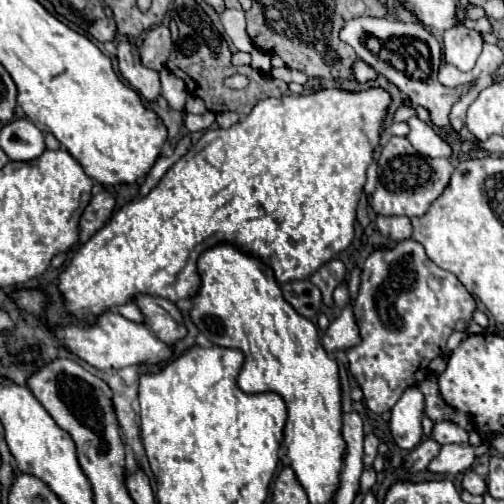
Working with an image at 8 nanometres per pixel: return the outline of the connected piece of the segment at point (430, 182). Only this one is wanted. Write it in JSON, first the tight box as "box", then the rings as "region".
{"box":[372,137,454,215],"region":[[[390,137],[378,161],[378,183],[372,195],[372,207],[380,215],[424,215],[448,187],[452,171],[454,165],[450,169],[450,159],[432,159],[420,155],[406,137]]]}

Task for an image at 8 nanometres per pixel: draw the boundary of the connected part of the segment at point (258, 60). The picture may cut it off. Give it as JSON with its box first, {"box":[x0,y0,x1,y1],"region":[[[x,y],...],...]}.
{"box":[251,46,271,73],"region":[[[256,46],[252,49],[251,53],[251,67],[259,70],[261,73],[269,73],[271,69],[271,55],[260,51]]]}

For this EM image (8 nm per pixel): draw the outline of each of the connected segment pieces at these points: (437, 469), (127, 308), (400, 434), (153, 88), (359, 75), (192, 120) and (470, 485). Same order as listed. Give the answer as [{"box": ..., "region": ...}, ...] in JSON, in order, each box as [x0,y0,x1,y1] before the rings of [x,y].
[{"box":[428,443,490,475],"region":[[[470,443],[468,445],[444,445],[440,449],[440,455],[436,459],[432,459],[432,463],[428,465],[428,469],[432,473],[442,473],[442,475],[456,475],[456,473],[462,473],[466,469],[472,467],[472,463],[486,455],[490,451],[488,445],[478,445],[478,447],[472,447]]]},{"box":[116,303,144,323],"region":[[[136,303],[120,305],[120,307],[116,307],[116,311],[118,311],[120,315],[124,315],[126,319],[134,321],[134,323],[144,323],[144,315],[142,315],[142,311],[138,309],[138,305],[136,305]]]},{"box":[390,387,424,451],"region":[[[410,387],[392,407],[390,433],[394,443],[402,443],[402,449],[406,451],[414,449],[422,441],[422,417],[424,395],[418,387]]]},{"box":[118,41,160,103],"region":[[[120,41],[118,45],[118,67],[122,77],[132,85],[134,91],[138,91],[146,101],[154,103],[160,97],[160,77],[156,71],[148,71],[140,63],[138,49],[130,41]]]},{"box":[354,60,378,83],"region":[[[358,60],[354,64],[354,75],[360,83],[374,81],[378,77],[376,71],[362,60]]]},{"box":[186,113,214,133],"region":[[[206,113],[206,115],[186,115],[186,127],[190,133],[196,133],[196,131],[204,131],[208,129],[210,125],[214,123],[214,115],[212,113]]]},{"box":[462,471,486,495],"region":[[[466,471],[464,479],[462,479],[462,487],[466,491],[470,491],[472,495],[484,495],[484,491],[486,491],[486,479],[480,477],[480,475],[476,475],[474,471]]]}]

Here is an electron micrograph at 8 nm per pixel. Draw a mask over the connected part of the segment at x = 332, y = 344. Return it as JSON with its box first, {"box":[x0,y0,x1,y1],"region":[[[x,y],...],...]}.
{"box":[321,303,360,353],"region":[[[348,303],[342,309],[342,315],[330,323],[326,333],[321,336],[321,342],[324,349],[330,353],[350,349],[360,343],[360,329],[354,319],[352,303]]]}

